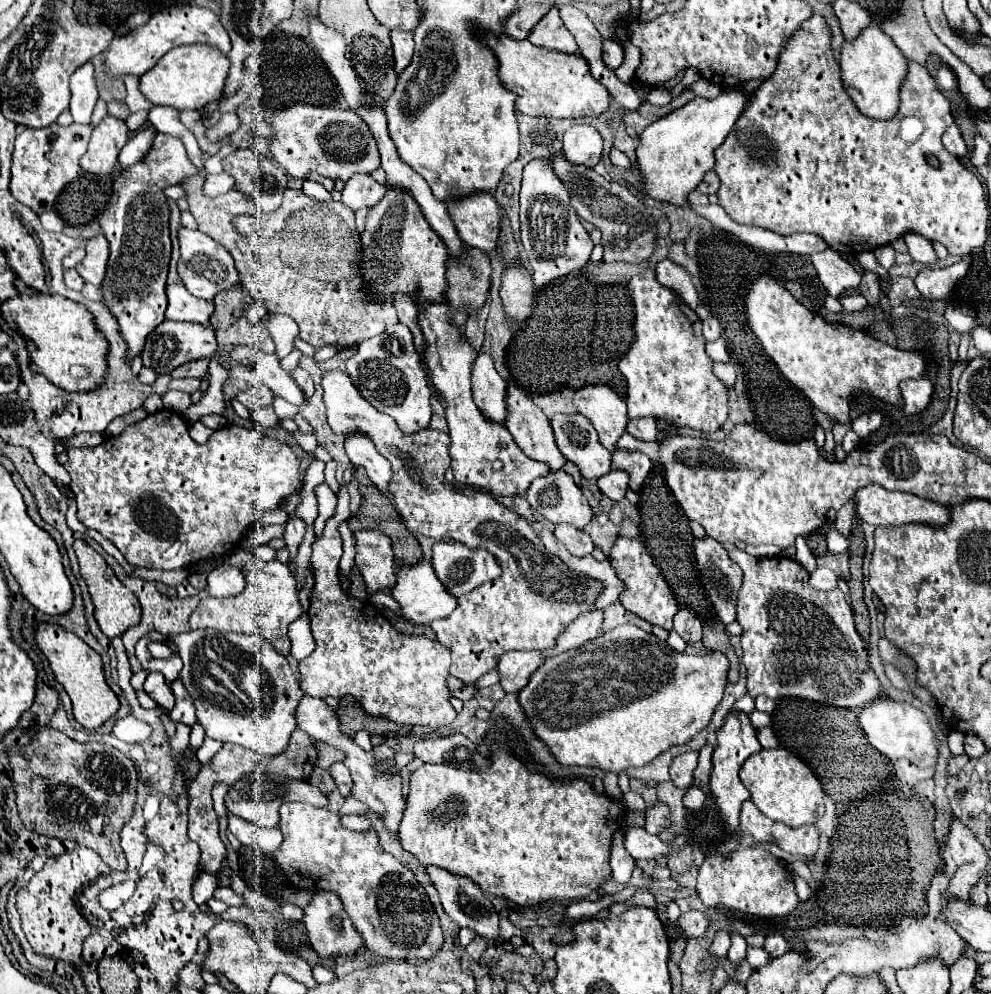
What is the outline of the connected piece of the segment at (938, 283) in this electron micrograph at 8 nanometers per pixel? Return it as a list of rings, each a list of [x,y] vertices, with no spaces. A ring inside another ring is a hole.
[[[957,262],[949,268],[937,268],[937,270],[925,268],[917,274],[915,284],[925,298],[931,298],[931,300],[945,298],[965,274],[967,274],[965,262]]]

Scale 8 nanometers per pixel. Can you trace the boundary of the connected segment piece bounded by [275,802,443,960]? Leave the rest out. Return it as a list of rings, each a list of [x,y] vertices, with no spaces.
[[[285,802],[279,812],[281,812],[283,842],[275,850],[275,860],[281,864],[291,886],[309,888],[309,890],[323,888],[337,892],[339,898],[343,900],[343,906],[355,930],[361,934],[365,948],[381,958],[415,960],[415,958],[433,958],[437,954],[437,950],[443,944],[443,934],[435,908],[429,896],[425,894],[423,886],[413,876],[413,872],[407,866],[403,866],[395,856],[379,850],[381,844],[377,840],[375,830],[367,830],[367,832],[347,830],[341,826],[339,814],[301,802]]]

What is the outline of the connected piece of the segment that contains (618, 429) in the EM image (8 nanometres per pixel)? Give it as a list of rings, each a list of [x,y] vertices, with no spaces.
[[[585,386],[573,396],[577,414],[583,414],[599,434],[599,442],[613,450],[629,422],[625,400],[609,386]]]

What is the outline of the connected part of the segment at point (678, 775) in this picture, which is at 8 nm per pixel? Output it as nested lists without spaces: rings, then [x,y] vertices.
[[[685,752],[685,754],[681,754],[673,760],[671,780],[673,780],[675,786],[679,786],[679,788],[689,788],[691,786],[697,758],[699,758],[699,752]]]

